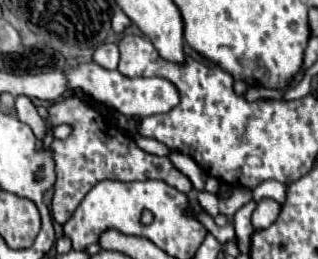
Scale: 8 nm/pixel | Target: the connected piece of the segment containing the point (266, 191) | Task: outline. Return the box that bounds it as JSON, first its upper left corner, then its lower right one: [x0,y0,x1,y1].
[253,181,287,203]

